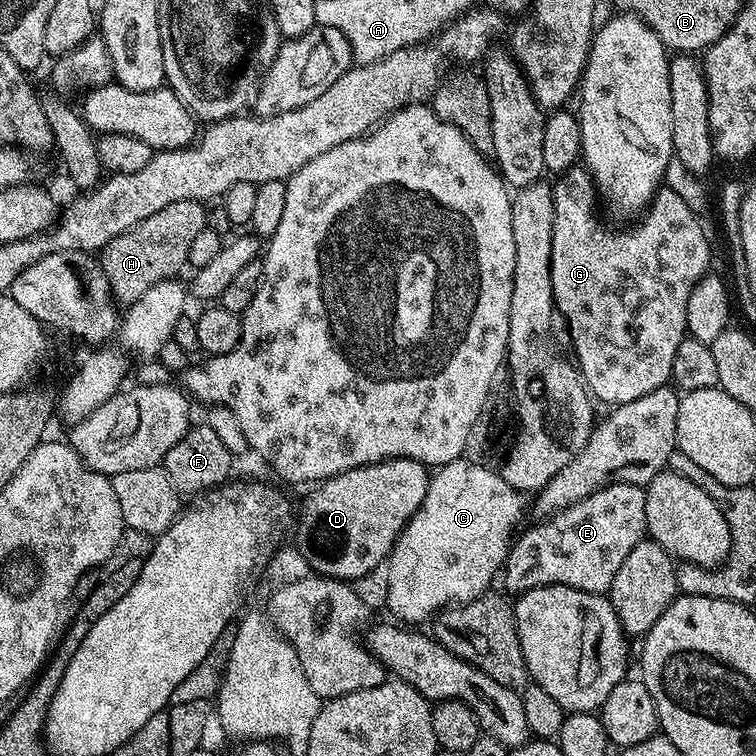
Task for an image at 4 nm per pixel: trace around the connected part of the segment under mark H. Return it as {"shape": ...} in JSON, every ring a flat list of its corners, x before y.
{"shape":[[201,201,170,202,170,206,150,214,150,218,138,222,138,226,118,234,118,238,111,240,98,256,113,297,121,305,130,306,142,298,150,286,179,277,179,272,189,267,190,245,204,232,207,223,208,212]]}

